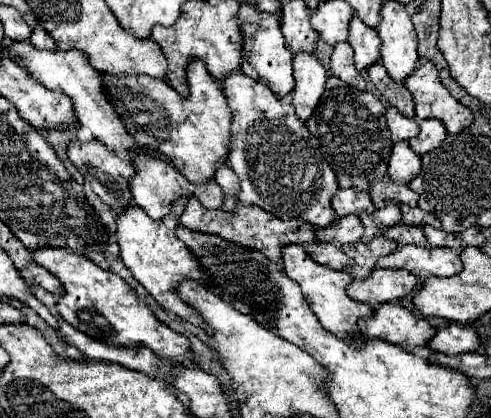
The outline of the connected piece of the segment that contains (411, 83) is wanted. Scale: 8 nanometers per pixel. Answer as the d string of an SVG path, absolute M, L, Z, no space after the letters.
M422 62L406 80L404 86L412 92L414 96L414 110L416 110L416 120L424 118L438 118L444 122L446 130L450 134L458 134L466 126L472 124L474 116L472 112L454 100L450 92L442 86L438 78L438 70L432 62Z

